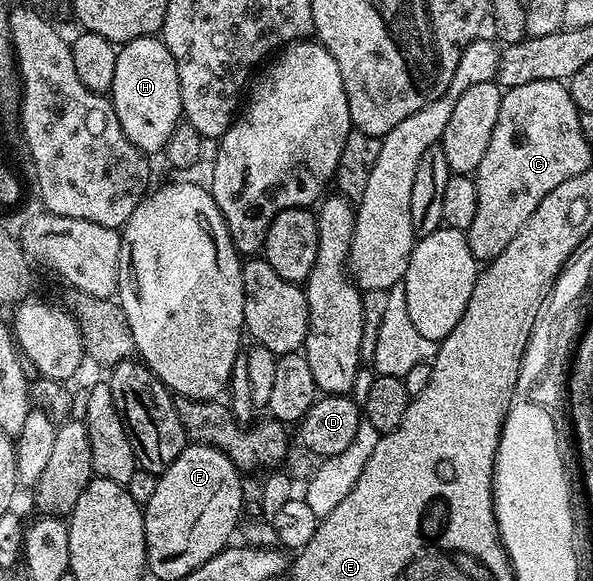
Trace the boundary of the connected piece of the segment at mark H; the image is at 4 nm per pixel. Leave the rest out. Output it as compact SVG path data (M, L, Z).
M141 36L118 48L116 75L112 78L108 99L116 110L116 118L120 118L120 130L124 130L132 146L147 154L165 149L183 114L176 62L161 38Z

